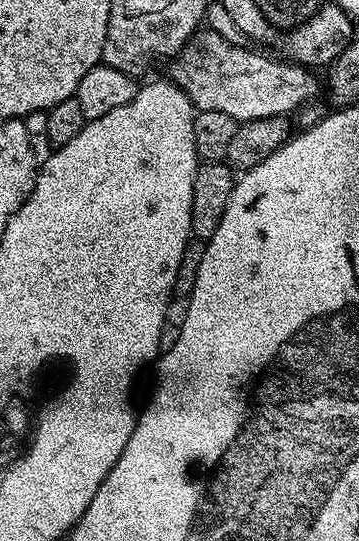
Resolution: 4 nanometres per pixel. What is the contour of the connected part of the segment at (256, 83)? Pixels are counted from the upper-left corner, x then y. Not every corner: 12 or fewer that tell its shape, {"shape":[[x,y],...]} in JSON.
{"shape":[[217,32],[170,78],[199,111],[236,124],[302,108],[308,68]]}

